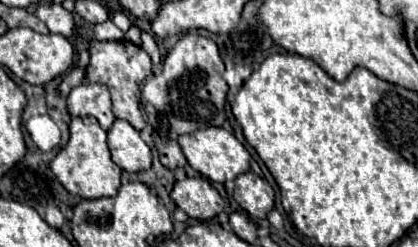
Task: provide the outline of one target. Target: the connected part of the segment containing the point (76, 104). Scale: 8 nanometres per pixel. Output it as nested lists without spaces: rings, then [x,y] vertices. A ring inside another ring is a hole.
[[[80,85],[74,87],[66,99],[68,111],[74,115],[92,115],[100,121],[102,129],[110,129],[110,125],[116,121],[112,113],[110,103],[110,91],[106,85]],[[72,97],[72,101],[70,101]]]

